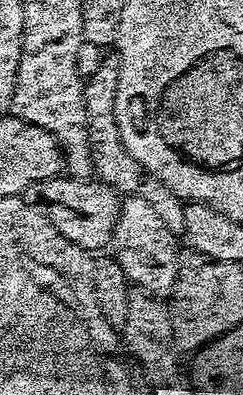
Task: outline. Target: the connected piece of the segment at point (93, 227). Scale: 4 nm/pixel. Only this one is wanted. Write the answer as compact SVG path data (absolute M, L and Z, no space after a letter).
M61 175L34 183L22 196L29 205L40 210L40 214L52 224L54 231L61 233L82 251L100 249L103 245L105 248L111 242L112 232L118 223L121 198L105 181L79 181L77 177Z

